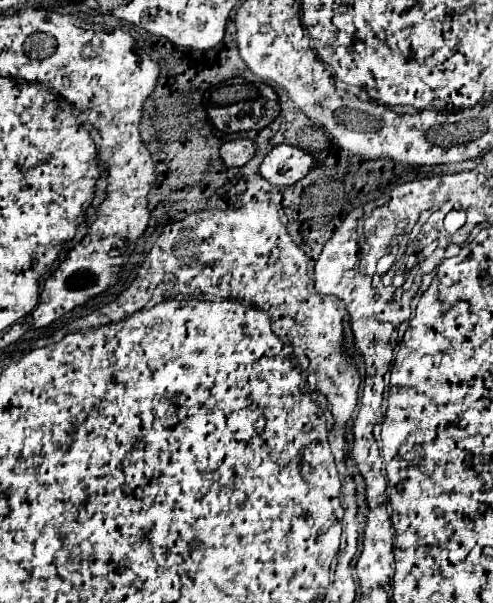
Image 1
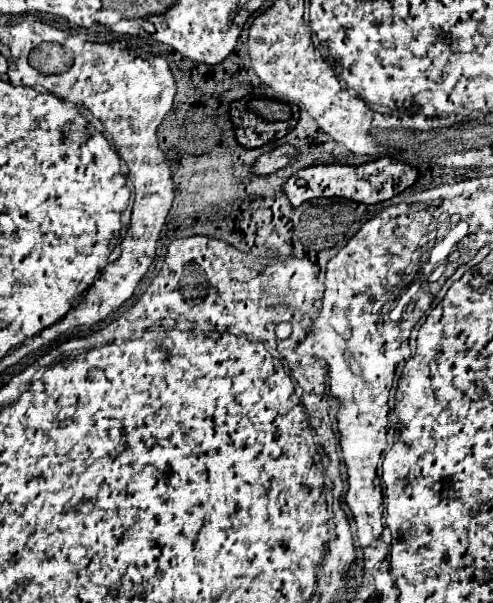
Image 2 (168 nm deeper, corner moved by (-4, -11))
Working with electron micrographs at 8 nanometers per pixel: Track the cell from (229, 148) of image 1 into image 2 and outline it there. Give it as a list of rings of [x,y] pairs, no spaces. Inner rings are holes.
[[[280,145],[280,147],[260,155],[252,163],[252,171],[254,171],[254,175],[270,175],[276,169],[284,167],[290,161],[290,155],[294,155],[294,149],[290,145]]]

